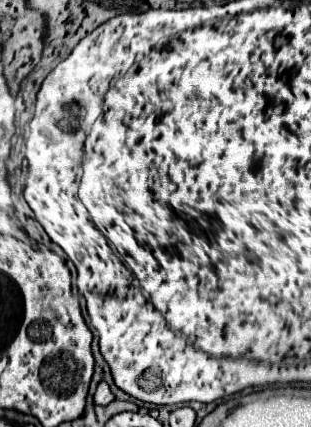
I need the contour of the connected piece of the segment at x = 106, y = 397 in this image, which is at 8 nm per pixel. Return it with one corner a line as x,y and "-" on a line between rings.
101,381
101,383
97,385
97,391
95,391
95,403
97,403
97,405
109,405
113,399
115,399
115,397
113,397
109,385
107,385
105,381

